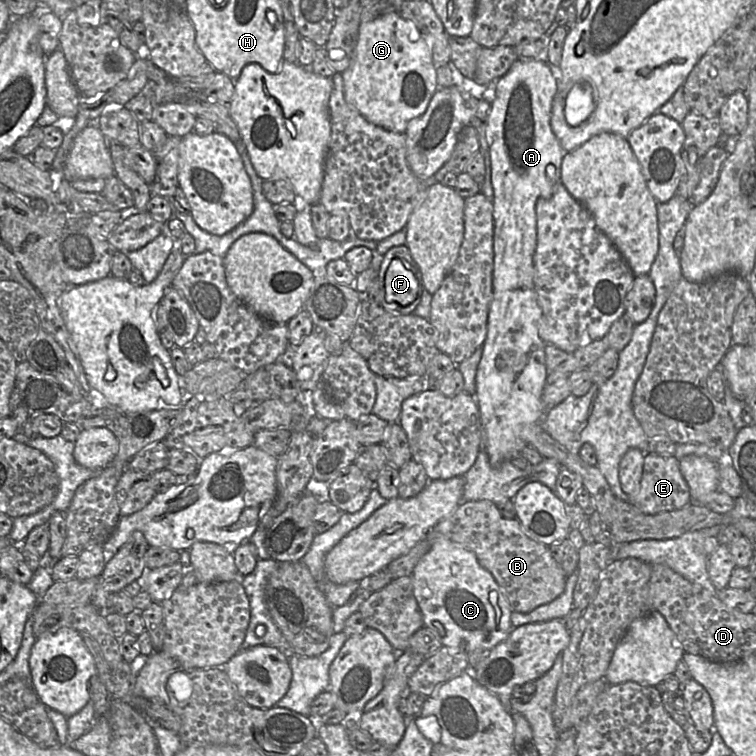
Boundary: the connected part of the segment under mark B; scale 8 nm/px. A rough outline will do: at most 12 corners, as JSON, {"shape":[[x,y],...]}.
{"shape":[[489,500],[461,502],[383,570],[410,576],[438,537],[471,550],[513,611],[553,601],[549,547]]}

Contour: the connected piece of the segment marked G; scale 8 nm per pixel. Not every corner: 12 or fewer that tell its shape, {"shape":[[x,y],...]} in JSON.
{"shape":[[397,12],[360,24],[346,102],[405,133],[438,89]]}

